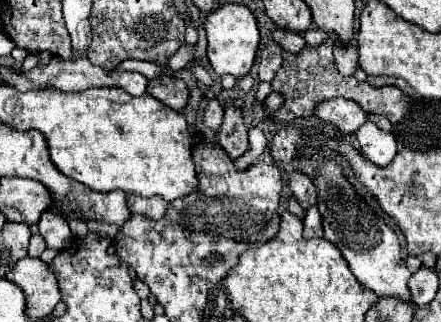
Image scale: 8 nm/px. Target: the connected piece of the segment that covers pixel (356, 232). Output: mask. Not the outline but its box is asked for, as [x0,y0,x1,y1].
[315,160,411,304]

